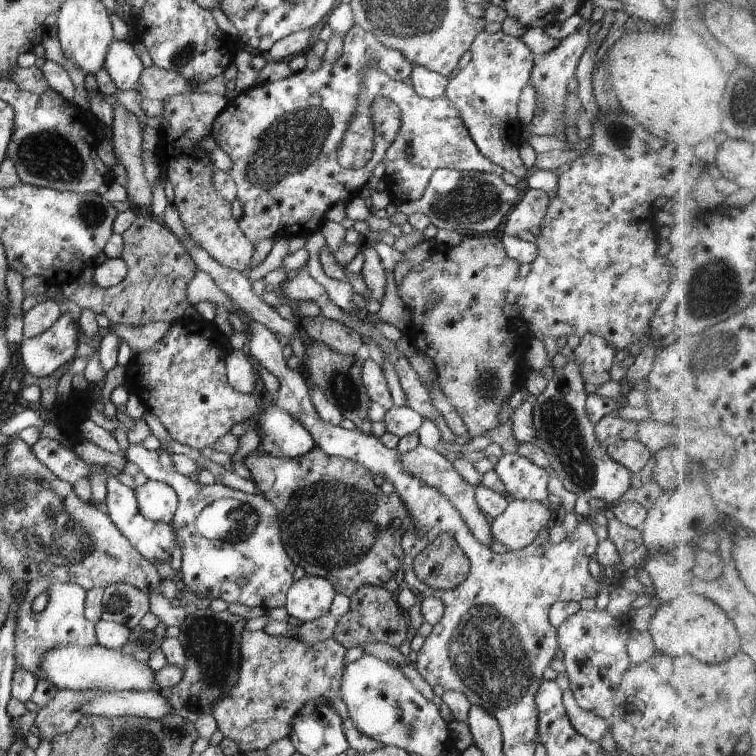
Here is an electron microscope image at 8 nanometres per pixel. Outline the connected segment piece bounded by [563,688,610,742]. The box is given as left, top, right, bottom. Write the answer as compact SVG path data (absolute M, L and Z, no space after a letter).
M570 688L563 692L563 704L572 727L587 740L599 742L609 730L609 720L578 707Z

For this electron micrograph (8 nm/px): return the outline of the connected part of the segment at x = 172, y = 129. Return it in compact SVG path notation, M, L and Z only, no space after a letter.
M194 92L173 95L166 98L163 102L165 110L160 116L162 124L157 129L158 136L161 139L158 140L158 147L155 153L162 170L165 170L166 176L170 178L170 182L174 186L175 198L172 204L178 209L180 219L192 242L198 242L198 246L206 250L208 255L220 265L244 272L249 268L248 265L255 252L255 248L250 243L250 240L239 230L237 221L232 216L231 204L224 201L222 196L213 188L211 179L215 167L211 161L211 152L206 152L198 145L198 141L201 138L211 134L214 120L226 108L229 100L224 95L216 93Z

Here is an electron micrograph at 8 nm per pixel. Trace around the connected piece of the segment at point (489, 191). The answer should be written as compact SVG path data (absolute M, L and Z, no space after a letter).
M454 169L434 170L422 197L412 201L401 201L397 211L410 216L421 213L438 229L450 229L463 236L483 235L502 225L510 210L518 203L518 190L509 186L500 175Z

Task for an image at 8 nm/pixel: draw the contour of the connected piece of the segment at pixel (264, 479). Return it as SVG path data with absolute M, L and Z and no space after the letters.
M319 447L294 459L270 457L258 448L244 460L244 466L252 474L261 495L277 509L284 549L295 567L301 566L307 576L326 578L336 593L348 598L360 586L385 587L391 578L395 578L403 562L401 539L409 526L410 516L398 494L384 494L364 466L349 459L327 456Z

